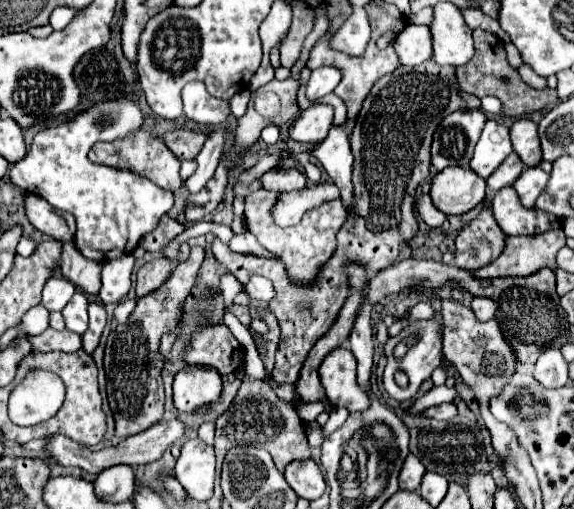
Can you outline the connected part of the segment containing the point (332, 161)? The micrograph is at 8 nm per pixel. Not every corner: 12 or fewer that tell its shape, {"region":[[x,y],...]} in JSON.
{"region":[[332,127],[314,155],[354,217],[354,157],[346,127]]}

